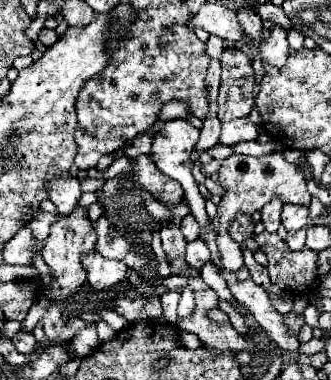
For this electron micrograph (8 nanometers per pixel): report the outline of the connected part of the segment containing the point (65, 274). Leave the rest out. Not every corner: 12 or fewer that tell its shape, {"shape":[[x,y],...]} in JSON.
{"shape":[[85,207],[57,215],[43,241],[55,281],[65,299],[87,281],[79,257],[95,249]]}

